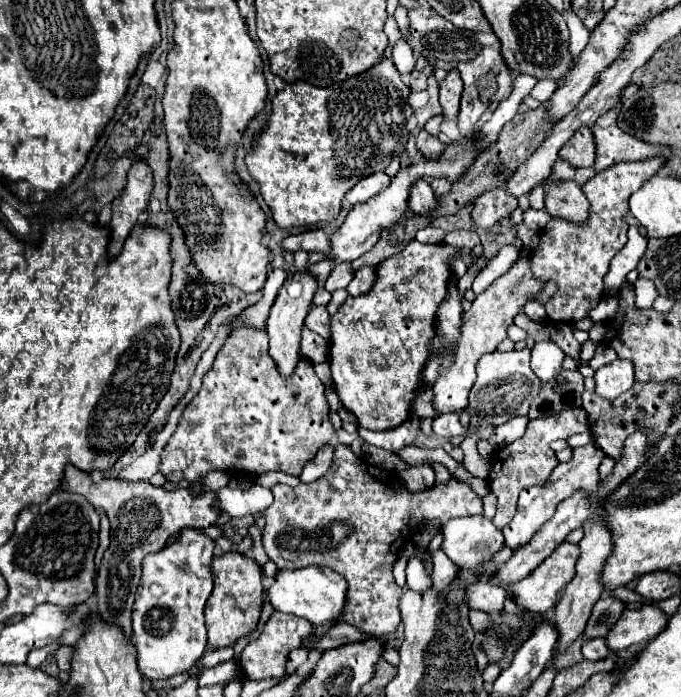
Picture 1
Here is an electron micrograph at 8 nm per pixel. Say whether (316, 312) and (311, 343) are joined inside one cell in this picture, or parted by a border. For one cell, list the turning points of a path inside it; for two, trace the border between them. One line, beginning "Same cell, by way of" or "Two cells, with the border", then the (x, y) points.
Two cells, with the border (305, 325), (309, 329), (311, 329), (311, 331), (318, 333), (320, 337), (323, 337), (326, 341), (331, 341)

